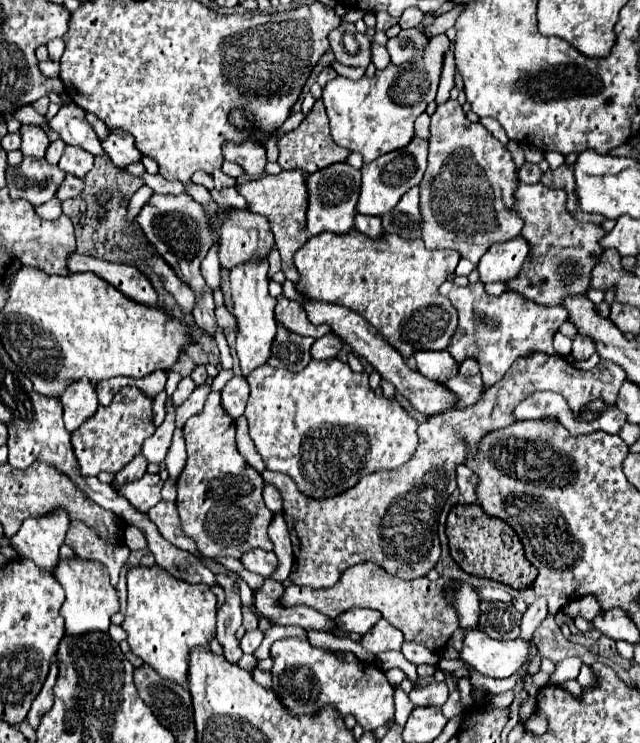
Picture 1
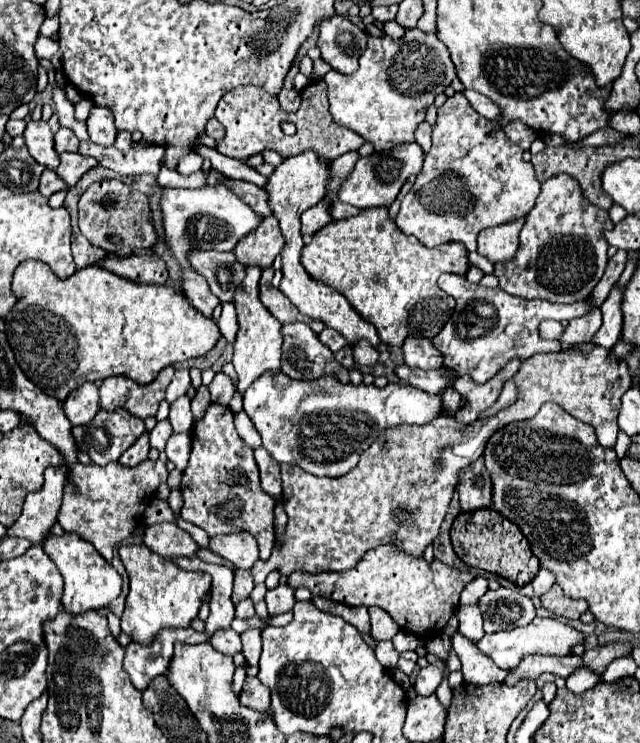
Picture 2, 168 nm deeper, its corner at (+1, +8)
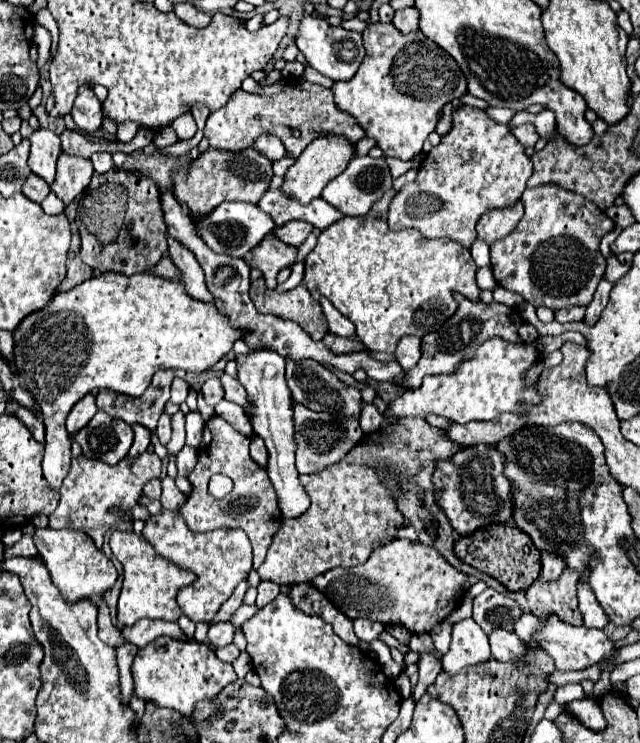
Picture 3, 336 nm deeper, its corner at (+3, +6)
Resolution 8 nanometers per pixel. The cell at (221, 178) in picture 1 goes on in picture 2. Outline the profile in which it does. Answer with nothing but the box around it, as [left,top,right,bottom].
[177,153,204,175]

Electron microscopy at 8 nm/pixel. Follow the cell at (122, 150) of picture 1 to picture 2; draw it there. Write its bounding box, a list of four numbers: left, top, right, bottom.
[87,105,117,145]

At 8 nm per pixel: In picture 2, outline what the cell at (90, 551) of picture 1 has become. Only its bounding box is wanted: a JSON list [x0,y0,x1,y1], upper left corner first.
[57,459,169,563]

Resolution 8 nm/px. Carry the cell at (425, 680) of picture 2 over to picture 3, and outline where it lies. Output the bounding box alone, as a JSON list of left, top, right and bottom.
[412,653,441,702]

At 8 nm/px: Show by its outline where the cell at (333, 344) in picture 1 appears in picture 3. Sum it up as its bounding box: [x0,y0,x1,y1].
[323,333,365,353]

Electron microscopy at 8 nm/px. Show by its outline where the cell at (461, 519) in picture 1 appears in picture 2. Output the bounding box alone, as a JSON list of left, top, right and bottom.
[451,509,539,587]

